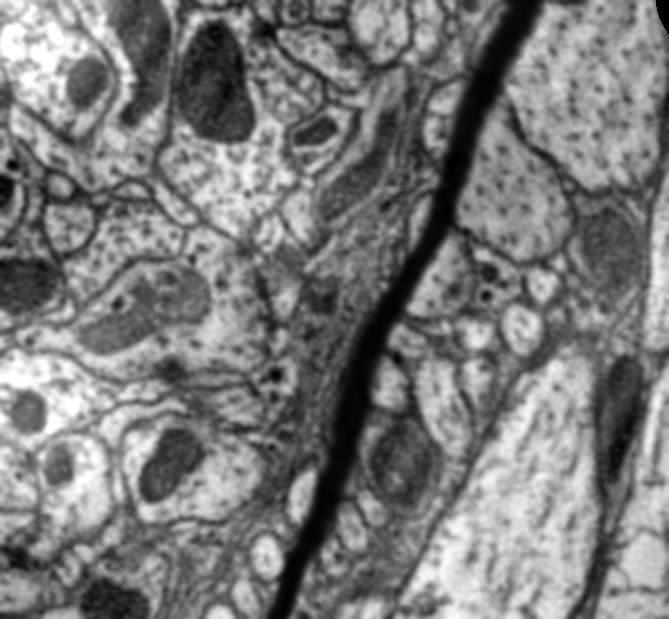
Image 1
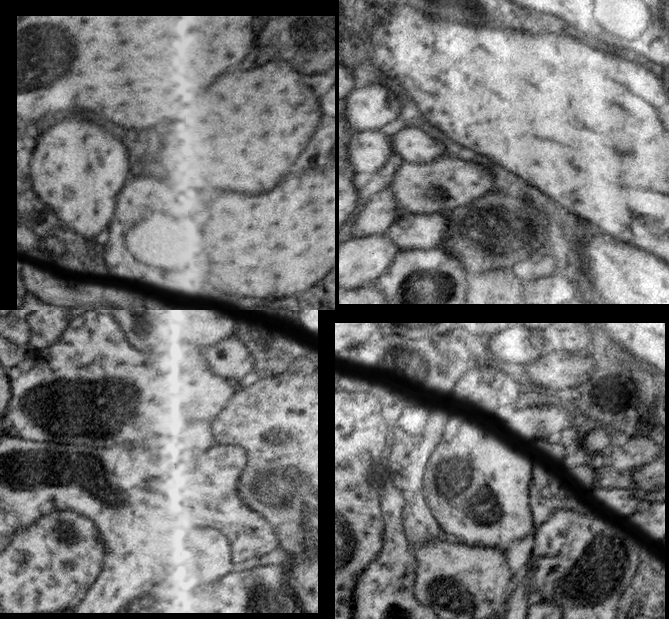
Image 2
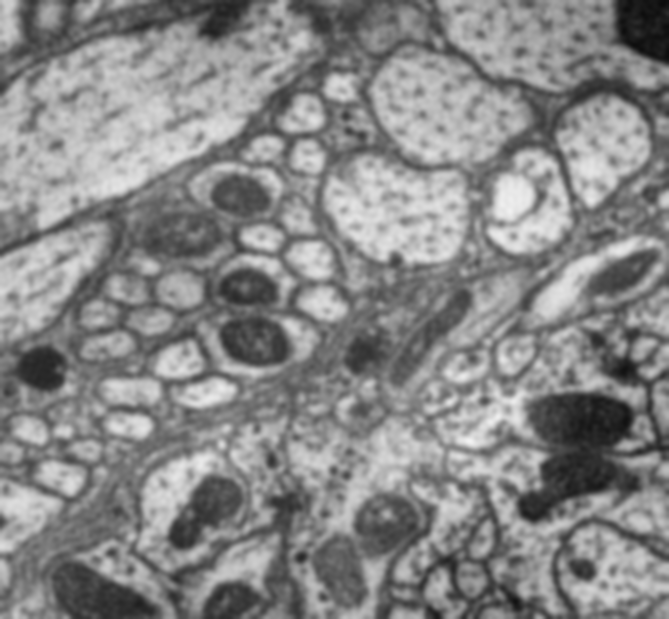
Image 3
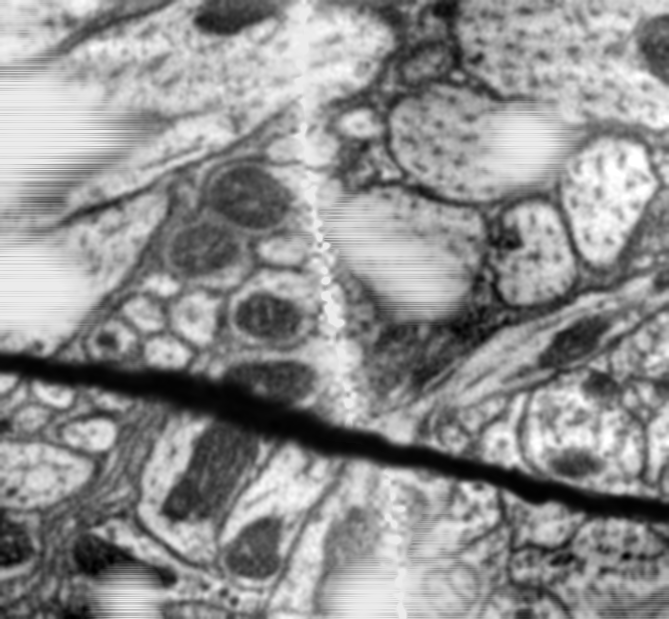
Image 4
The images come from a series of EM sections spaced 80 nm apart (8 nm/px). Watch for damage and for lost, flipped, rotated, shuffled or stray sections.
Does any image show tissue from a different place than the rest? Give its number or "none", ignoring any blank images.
none

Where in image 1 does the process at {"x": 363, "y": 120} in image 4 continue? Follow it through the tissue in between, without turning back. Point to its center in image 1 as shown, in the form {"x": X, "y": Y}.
{"x": 542, "y": 285}

